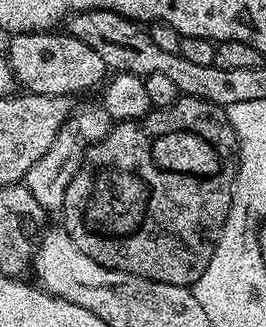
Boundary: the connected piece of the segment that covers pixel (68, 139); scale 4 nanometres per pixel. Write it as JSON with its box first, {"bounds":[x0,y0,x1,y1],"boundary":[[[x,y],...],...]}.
{"bounds":[23,104,114,212],"boundary":[[[100,104],[85,106],[82,110],[74,109],[71,116],[65,119],[51,148],[47,148],[47,152],[43,152],[43,156],[39,156],[35,164],[31,164],[23,179],[23,184],[31,192],[31,196],[39,200],[39,204],[46,212],[60,211],[63,200],[67,196],[67,184],[71,184],[75,172],[81,166],[81,158],[85,155],[85,150],[94,142],[103,140],[103,136],[107,136],[107,132],[114,124],[105,107]]]}

